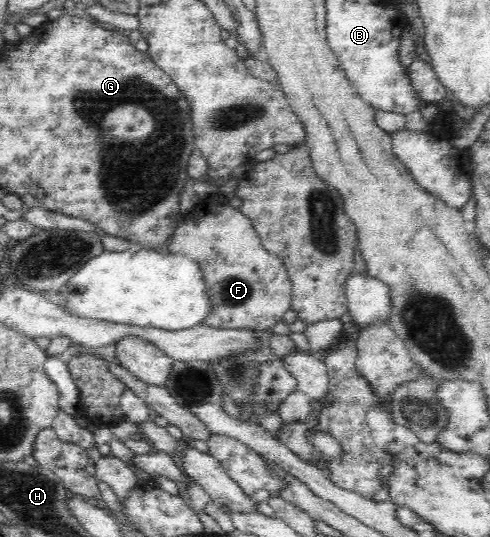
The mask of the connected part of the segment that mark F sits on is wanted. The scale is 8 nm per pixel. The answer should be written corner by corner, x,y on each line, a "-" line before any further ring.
219,191
211,193
209,197
199,200
193,211
184,217
173,232
172,238
166,246
167,252
179,253
181,256
191,255
197,259
199,267
207,275
209,296
215,305
213,313
203,321
207,325
222,327
223,329
251,329
269,330
287,313
292,304
292,283
288,271
279,257
269,253
262,244
261,238
254,230
254,224
247,214
242,213
239,205
231,205
232,195
225,195

